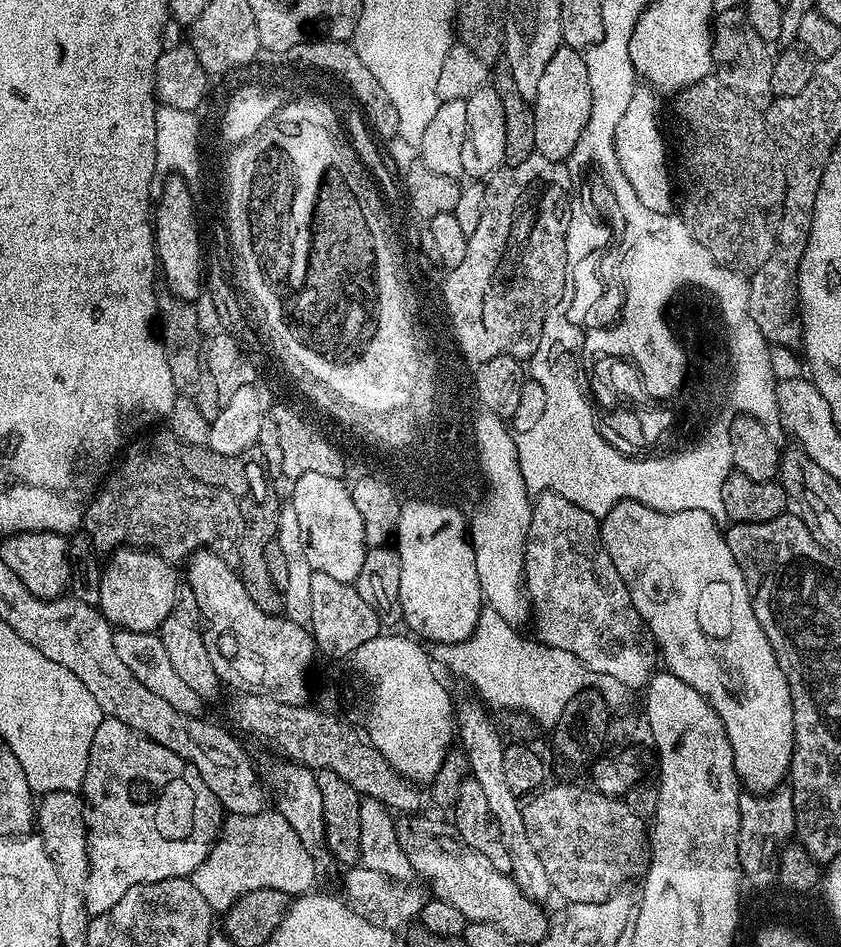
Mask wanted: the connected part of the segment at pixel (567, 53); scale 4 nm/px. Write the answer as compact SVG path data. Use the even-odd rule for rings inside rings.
M561 46L554 58L546 62L546 70L538 82L538 94L532 104L534 142L539 155L551 160L567 161L574 146L578 146L582 134L588 131L591 97L584 56L577 49Z

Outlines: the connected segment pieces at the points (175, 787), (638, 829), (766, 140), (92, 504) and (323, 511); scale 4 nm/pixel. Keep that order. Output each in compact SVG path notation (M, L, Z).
M104 718L98 728L94 730L93 741L90 742L89 762L85 766L82 795L86 805L84 824L88 827L88 877L84 891L84 908L89 917L110 910L110 906L114 906L114 902L118 902L118 898L122 898L122 894L126 894L126 890L130 890L130 886L135 884L162 882L179 876L191 877L192 871L204 860L208 851L212 849L212 845L216 843L220 835L220 825L226 819L224 808L218 802L218 798L214 798L214 790L210 790L210 786L206 786L206 782L198 774L198 770L194 770L192 764L186 763L181 756L174 754L166 746L155 744L122 722L107 718Z
M556 782L553 788L544 786L539 789L523 805L523 816L525 820L525 832L529 835L530 844L534 846L534 850L537 851L538 856L541 859L542 865L546 868L546 874L549 875L549 880L552 883L555 895L561 896L561 901L577 904L578 902L598 902L599 900L605 900L607 896L612 895L621 887L620 884L628 875L631 874L635 868L643 869L646 864L646 824L645 821L638 815L634 814L634 810L630 810L630 806L625 804L623 799L606 796L598 791L593 791L590 787L583 787L576 782Z
M712 74L693 84L683 94L677 95L675 100L676 116L680 119L680 136L688 143L688 149L685 150L684 157L680 160L680 180L684 183L684 201L681 204L679 201L678 215L690 230L690 234L694 234L696 241L702 246L706 246L706 250L711 254L712 259L719 262L723 268L729 268L732 272L741 274L756 272L758 266L762 266L762 262L766 262L766 258L770 258L770 254L776 248L776 235L782 218L784 195L786 194L786 174L784 173L786 165L780 155L780 149L776 147L772 135L768 132L768 127L764 121L764 113L761 109L755 108L750 102L741 100L729 92L721 80L717 80L715 75Z
M156 430L153 436L143 436L133 439L127 445L127 464L120 474L113 476L107 491L93 495L88 502L82 528L92 540L93 549L108 554L117 546L131 546L157 552L163 560L169 562L184 562L193 552L207 550L226 561L235 561L238 556L236 535L240 532L240 515L242 516L236 497L225 488L215 488L202 482L192 483L192 478L188 479L180 469L176 451L181 445L171 432Z
M302 474L295 477L293 484L296 485L292 488L290 507L304 536L306 562L310 562L313 572L355 584L358 570L362 570L366 545L362 514L358 514L358 506L354 506L349 485L339 476L326 474Z

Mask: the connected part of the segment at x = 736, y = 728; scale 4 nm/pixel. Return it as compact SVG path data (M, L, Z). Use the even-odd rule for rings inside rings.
M622 500L615 504L611 510L600 520L600 537L618 570L622 574L622 582L626 582L626 590L630 590L630 598L638 610L638 614L644 619L644 624L648 627L649 633L658 649L658 656L666 663L667 671L672 672L686 686L698 690L708 699L708 704L718 714L718 718L724 723L726 734L730 738L730 746L734 754L734 766L736 775L740 777L740 783L749 793L767 794L775 792L777 788L785 783L792 766L792 751L796 743L794 742L794 710L792 709L792 699L790 698L790 686L788 676L782 674L782 666L778 666L778 658L774 658L774 650L770 646L770 638L766 638L766 630L758 626L758 618L754 618L754 606L750 602L750 594L746 590L746 582L742 578L742 570L738 562L734 562L734 554L730 554L730 546L726 546L726 538L721 525L710 518L702 510L682 510L681 512L659 512L650 506L640 504L636 500Z

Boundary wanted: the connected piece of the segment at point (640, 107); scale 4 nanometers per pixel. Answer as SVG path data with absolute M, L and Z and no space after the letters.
M643 86L637 87L632 94L630 106L626 106L626 114L616 124L612 135L616 147L616 161L622 166L622 174L626 174L626 182L630 182L634 194L654 214L669 214L673 211L672 180L664 169L664 140L660 137L660 120L656 117L656 96L647 92Z

